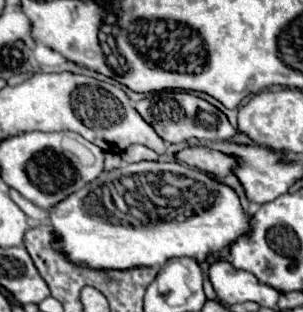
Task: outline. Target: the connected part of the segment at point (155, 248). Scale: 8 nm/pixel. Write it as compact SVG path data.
M144 162L144 164L126 164L112 172L104 172L100 182L110 182L116 180L118 176L126 176L132 172L174 172L180 176L190 176L192 180L198 180L200 184L206 186L208 208L202 208L198 216L190 216L190 220L180 220L180 222L160 220L158 224L142 224L142 228L126 228L124 224L110 224L108 220L102 220L102 216L90 216L84 210L84 190L74 192L66 196L62 202L54 204L48 216L48 224L52 226L54 232L52 248L64 254L68 262L92 270L130 270L142 266L160 268L170 258L188 256L194 258L198 264L202 264L208 258L208 254L218 254L222 248L230 246L240 236L250 234L250 214L244 212L238 194L230 186L210 178L208 174L178 162L164 162L164 164Z

